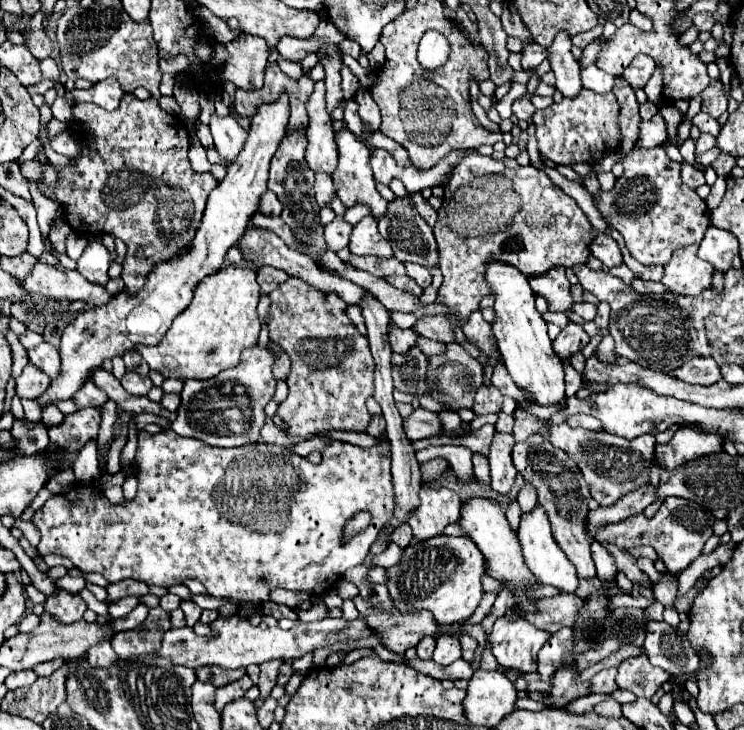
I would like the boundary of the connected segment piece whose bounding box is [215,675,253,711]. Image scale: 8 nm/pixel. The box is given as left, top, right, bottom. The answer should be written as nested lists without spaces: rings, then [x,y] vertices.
[[[243,675],[241,679],[219,687],[219,689],[217,689],[217,695],[215,695],[215,707],[217,707],[217,711],[223,711],[223,707],[225,707],[227,703],[231,703],[233,699],[243,697],[249,687],[253,687],[253,681],[249,679],[249,675]]]

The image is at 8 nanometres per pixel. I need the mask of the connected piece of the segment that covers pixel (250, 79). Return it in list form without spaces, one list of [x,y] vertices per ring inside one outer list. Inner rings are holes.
[[[239,35],[225,45],[231,59],[221,67],[223,79],[235,83],[239,89],[253,91],[263,87],[263,75],[267,65],[267,43],[261,37]]]

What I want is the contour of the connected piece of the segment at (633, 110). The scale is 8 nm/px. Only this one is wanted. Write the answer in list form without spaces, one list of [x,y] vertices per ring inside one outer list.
[[[623,77],[615,79],[613,93],[619,101],[619,127],[621,127],[621,143],[619,155],[623,161],[623,175],[615,181],[613,189],[599,191],[593,195],[595,207],[599,213],[621,233],[627,251],[643,265],[665,265],[669,263],[673,251],[681,245],[701,243],[707,227],[711,225],[709,209],[705,201],[695,193],[695,189],[687,187],[681,179],[681,165],[671,161],[665,153],[663,145],[653,149],[637,149],[639,139],[639,105],[635,99],[635,91],[625,83]]]

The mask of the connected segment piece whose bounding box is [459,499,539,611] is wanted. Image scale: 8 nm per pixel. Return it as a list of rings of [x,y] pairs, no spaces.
[[[471,499],[465,503],[463,511],[461,511],[461,521],[459,525],[463,527],[463,531],[467,533],[467,537],[473,539],[473,543],[481,549],[481,553],[485,555],[485,559],[489,561],[489,575],[495,577],[497,581],[503,579],[503,587],[507,589],[515,589],[517,591],[517,611],[533,611],[533,599],[525,597],[523,591],[527,585],[539,585],[533,575],[529,575],[529,569],[525,569],[525,563],[521,559],[521,545],[517,539],[517,533],[509,527],[507,517],[501,509],[499,503],[495,501],[487,501],[487,499]]]

